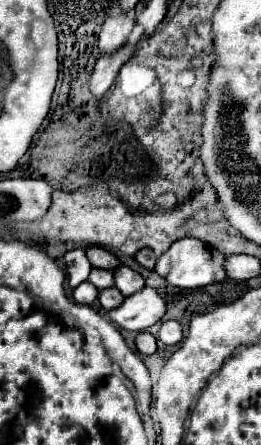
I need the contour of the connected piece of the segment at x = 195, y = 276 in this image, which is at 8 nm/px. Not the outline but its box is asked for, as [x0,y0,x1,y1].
[155,237,227,289]

